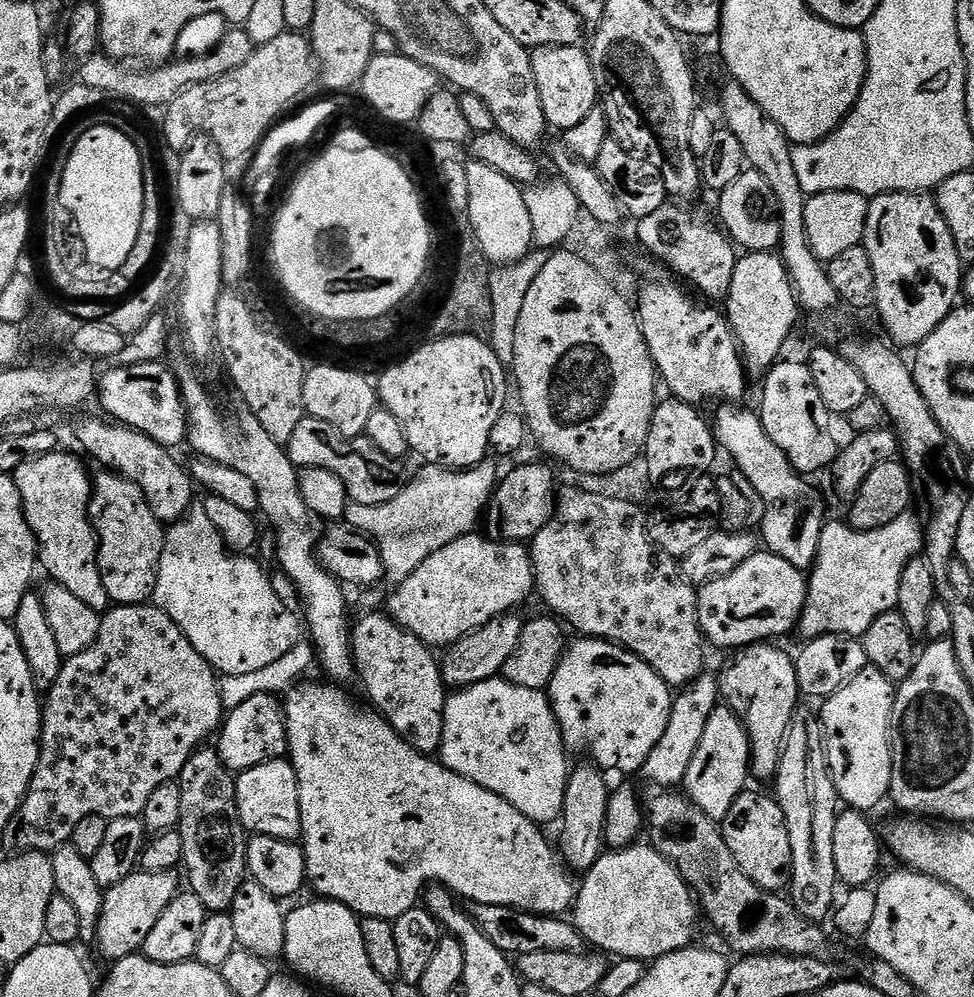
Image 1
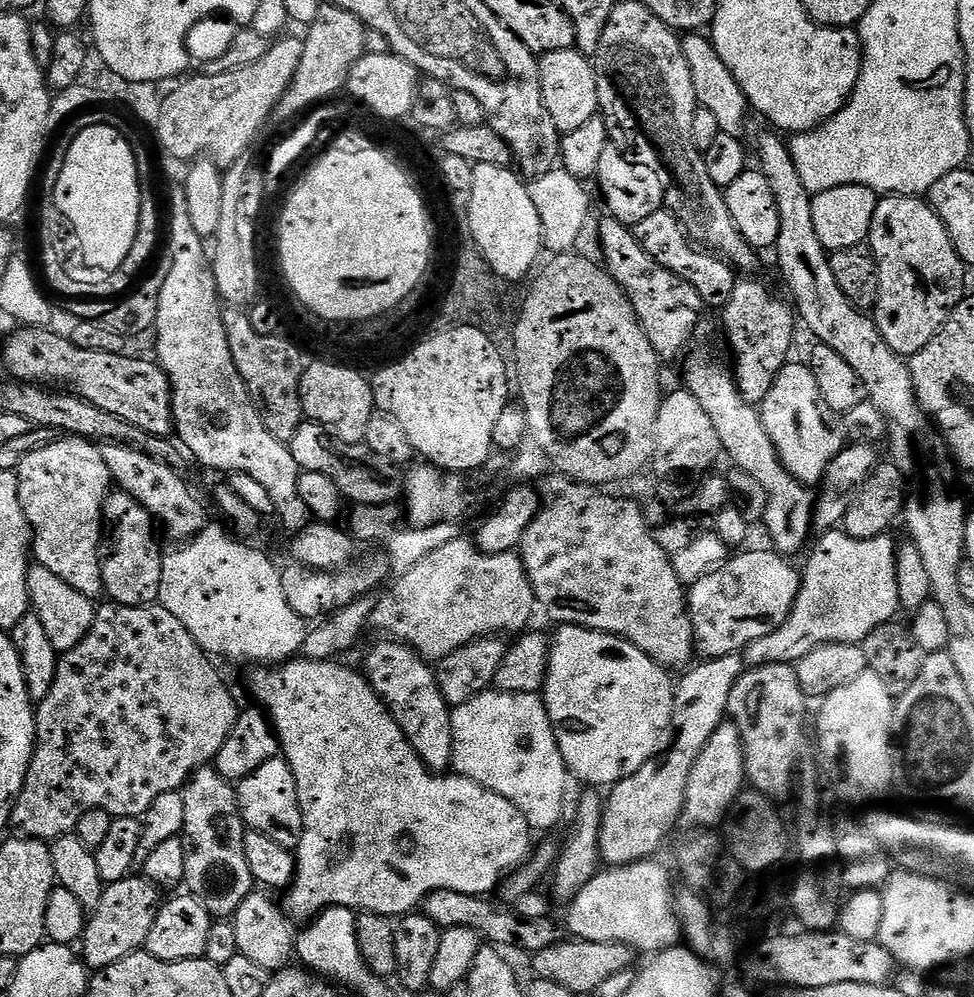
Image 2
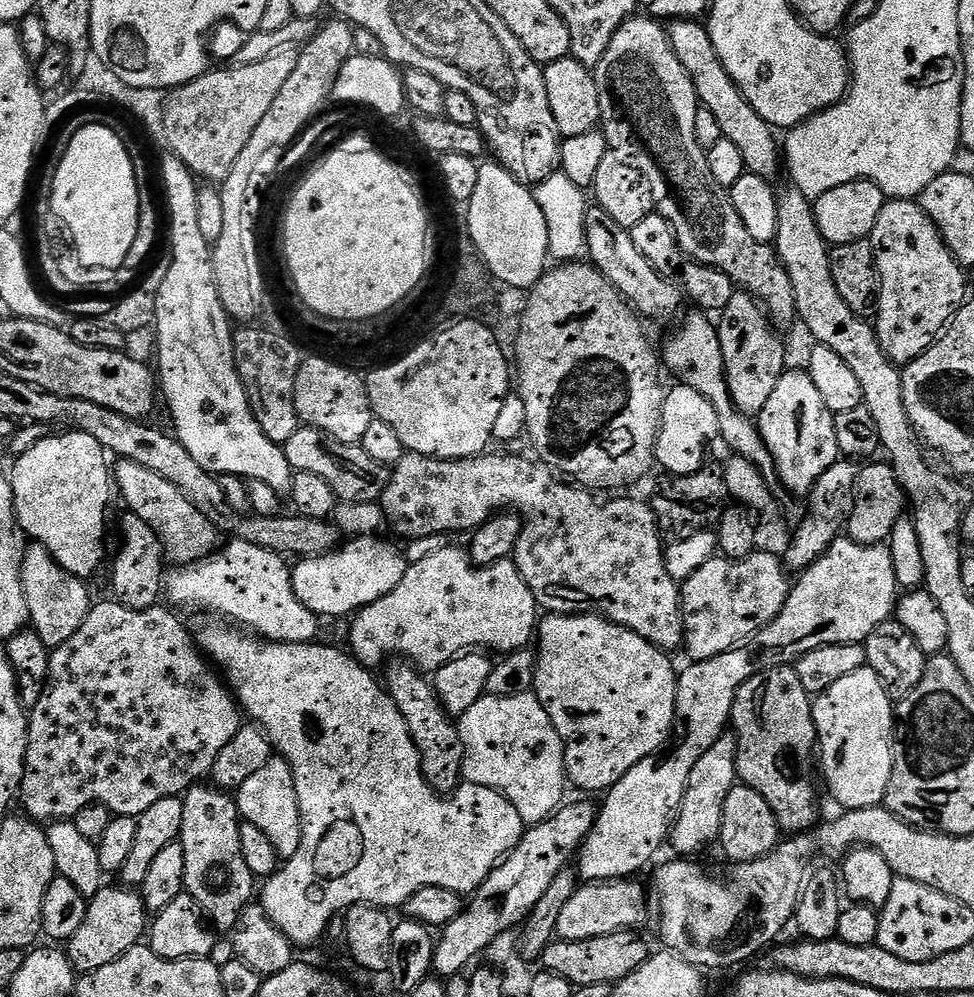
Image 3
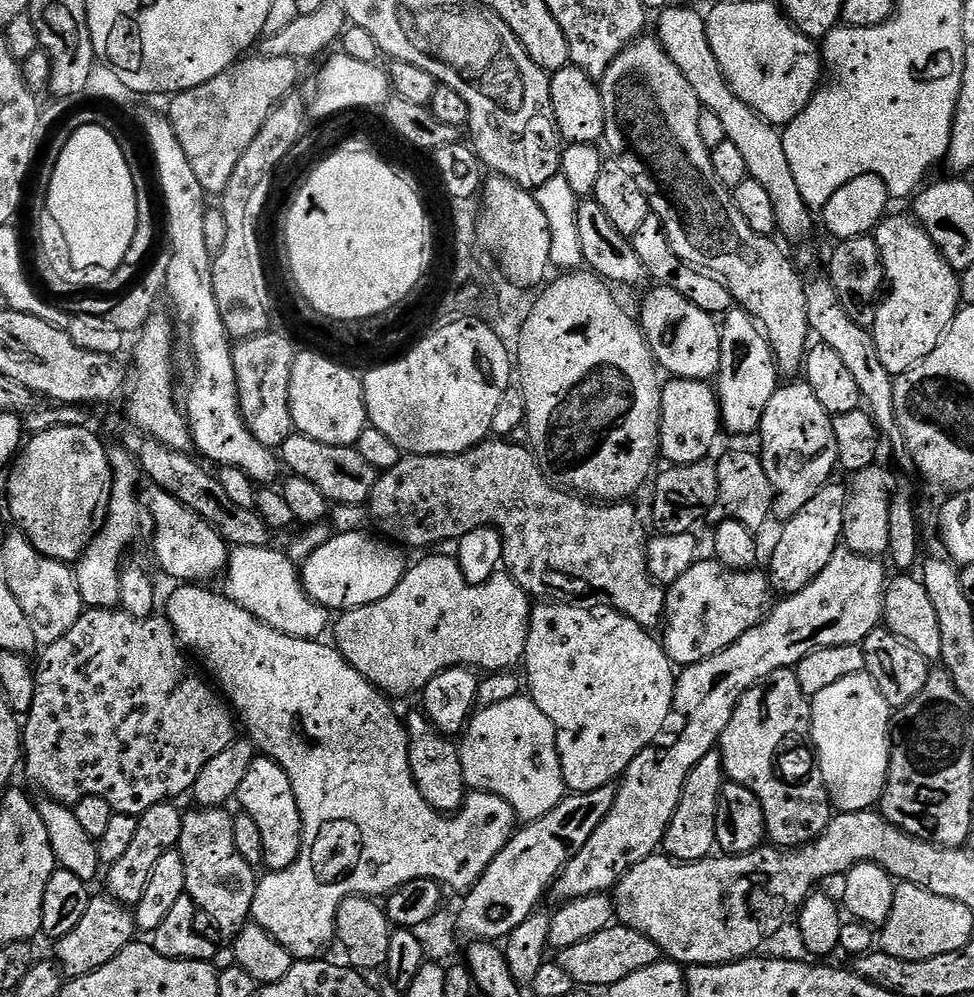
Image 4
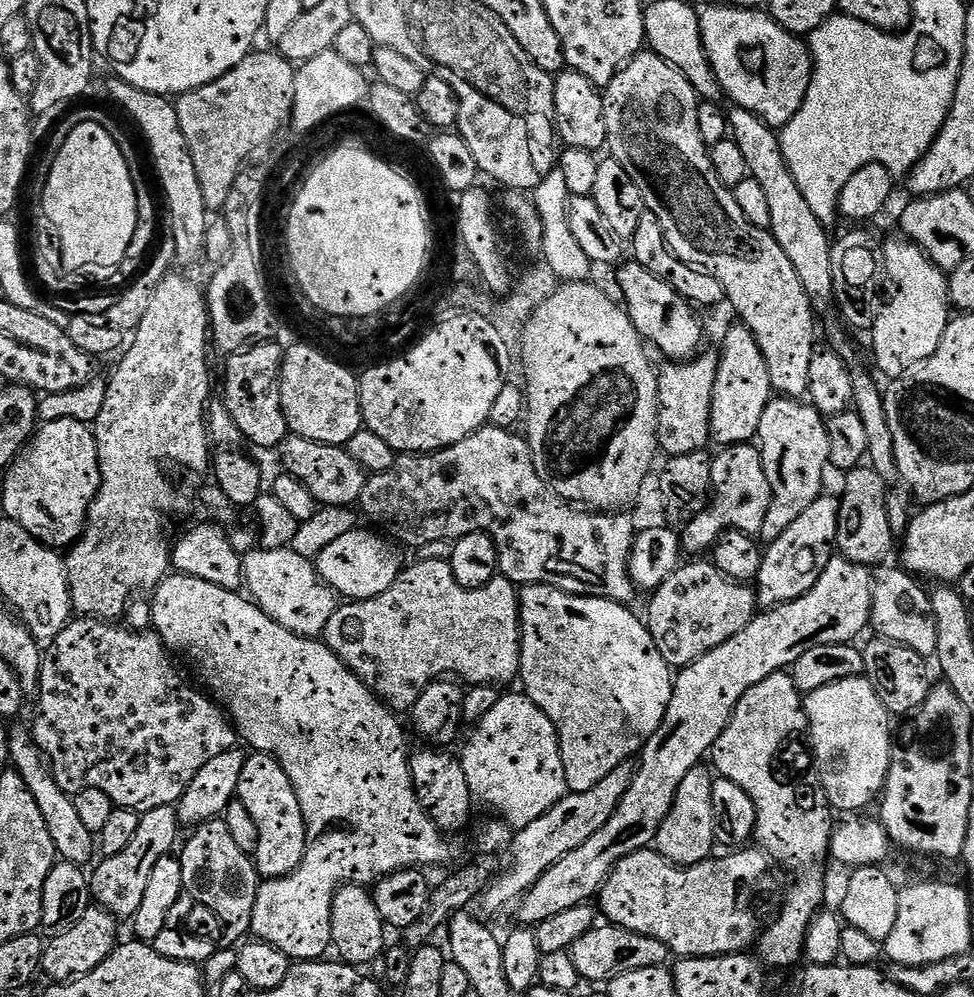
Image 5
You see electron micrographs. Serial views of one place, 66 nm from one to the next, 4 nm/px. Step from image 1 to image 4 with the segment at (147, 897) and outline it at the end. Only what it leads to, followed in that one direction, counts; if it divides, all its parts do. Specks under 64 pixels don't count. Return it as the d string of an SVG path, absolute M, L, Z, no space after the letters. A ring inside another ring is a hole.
M107 894L93 895L86 906L86 914L82 914L78 926L74 926L70 934L55 941L57 960L55 963L68 980L77 980L80 976L106 966L110 958L122 954L122 950L127 944L133 943L137 936L136 917L131 907L119 904Z

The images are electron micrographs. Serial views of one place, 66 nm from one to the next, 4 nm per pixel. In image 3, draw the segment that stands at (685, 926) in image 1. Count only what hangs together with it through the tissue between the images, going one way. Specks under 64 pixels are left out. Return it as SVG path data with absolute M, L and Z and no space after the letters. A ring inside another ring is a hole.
M635 879L602 880L588 882L577 887L576 893L566 902L562 914L558 914L556 936L561 940L585 940L602 938L602 934L640 930L650 916L650 900L646 888L635 884Z

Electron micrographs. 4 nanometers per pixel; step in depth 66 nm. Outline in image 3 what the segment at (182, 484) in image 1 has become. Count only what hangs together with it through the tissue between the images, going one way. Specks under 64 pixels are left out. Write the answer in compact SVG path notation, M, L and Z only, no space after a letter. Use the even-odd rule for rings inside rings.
M117 459L114 464L114 484L117 489L120 487L120 496L128 507L127 511L142 518L142 522L154 530L169 565L196 564L217 551L218 533L210 518L206 518L206 514L202 514L202 510L198 510L198 506L194 506L194 502L190 502L190 498L186 498L178 486L166 482L162 474L154 474L154 470L138 466L138 462Z

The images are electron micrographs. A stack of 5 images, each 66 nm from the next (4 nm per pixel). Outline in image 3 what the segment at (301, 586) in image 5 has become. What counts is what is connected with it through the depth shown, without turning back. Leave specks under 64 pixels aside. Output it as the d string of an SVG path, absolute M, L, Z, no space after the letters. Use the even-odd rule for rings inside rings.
M235 538L227 542L225 548L223 545L198 563L176 566L167 573L167 603L177 609L192 608L195 604L209 608L220 615L217 617L235 622L274 644L313 643L321 621L298 602L292 586L292 568L284 565L285 557Z

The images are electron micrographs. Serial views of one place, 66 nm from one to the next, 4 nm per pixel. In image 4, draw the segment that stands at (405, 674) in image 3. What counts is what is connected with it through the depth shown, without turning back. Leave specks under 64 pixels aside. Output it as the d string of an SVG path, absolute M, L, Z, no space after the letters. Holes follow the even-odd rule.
M420 710L406 716L406 727L410 770L422 798L426 798L428 805L441 814L459 812L466 799L466 785L457 741L443 736Z

